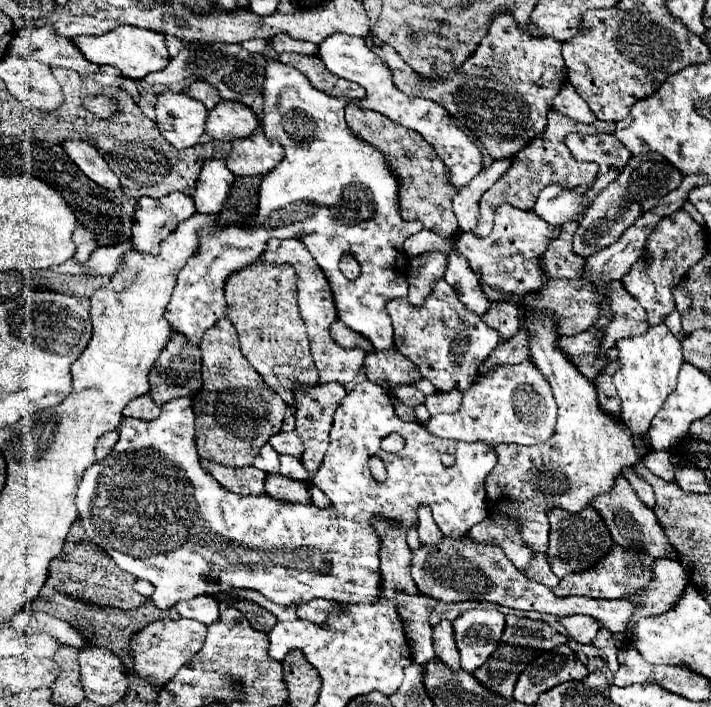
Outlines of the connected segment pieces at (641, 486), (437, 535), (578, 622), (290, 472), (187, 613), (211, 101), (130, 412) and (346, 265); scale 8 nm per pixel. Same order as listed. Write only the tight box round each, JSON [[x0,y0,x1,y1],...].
[[623,466,655,508],[417,506,443,544],[559,616,593,644],[281,456,309,482],[175,596,219,626],[187,82,221,110],[123,396,161,420],[341,256,361,280]]

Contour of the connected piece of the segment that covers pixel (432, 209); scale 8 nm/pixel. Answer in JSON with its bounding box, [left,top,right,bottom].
[345,104,459,238]

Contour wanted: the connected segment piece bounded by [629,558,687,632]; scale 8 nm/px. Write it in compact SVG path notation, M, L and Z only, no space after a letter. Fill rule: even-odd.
M659 558L655 562L655 578L651 580L651 586L647 586L643 594L629 596L629 600L641 602L641 608L635 610L635 616L629 624L629 632L631 628L635 628L635 620L639 620L641 616L663 614L669 608L673 608L677 600L683 596L685 584L687 584L687 574L683 566L677 560Z

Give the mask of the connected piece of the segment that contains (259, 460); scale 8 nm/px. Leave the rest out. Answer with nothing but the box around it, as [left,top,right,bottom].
[253,444,279,472]

